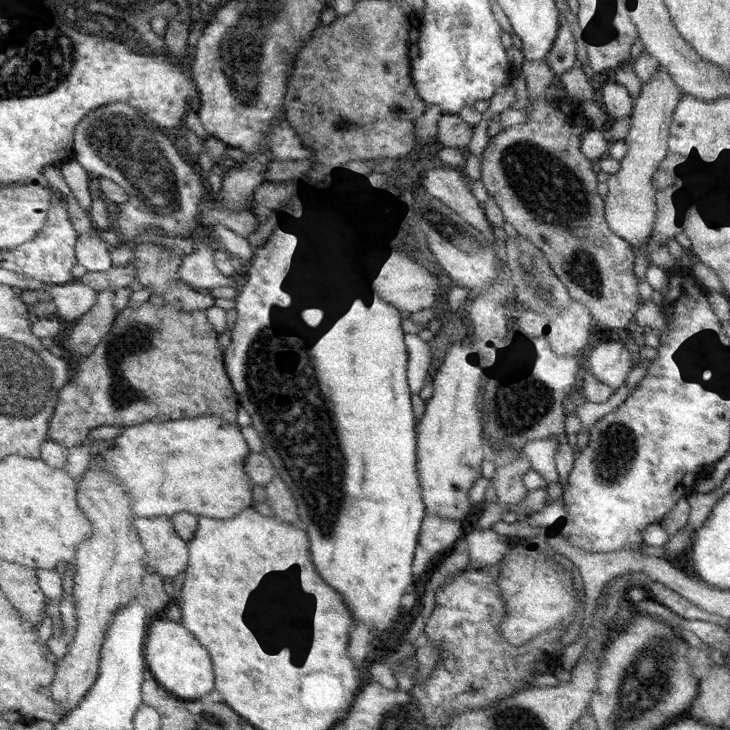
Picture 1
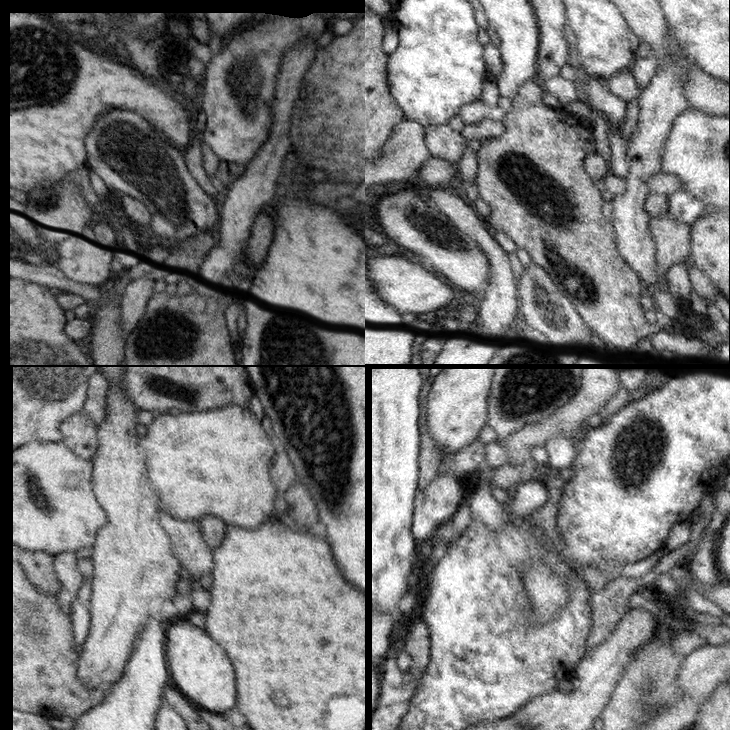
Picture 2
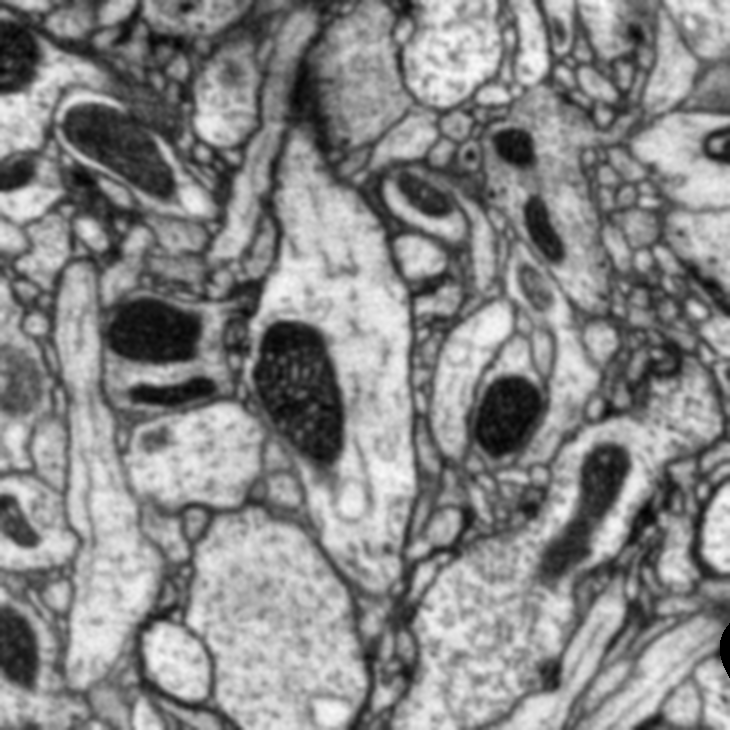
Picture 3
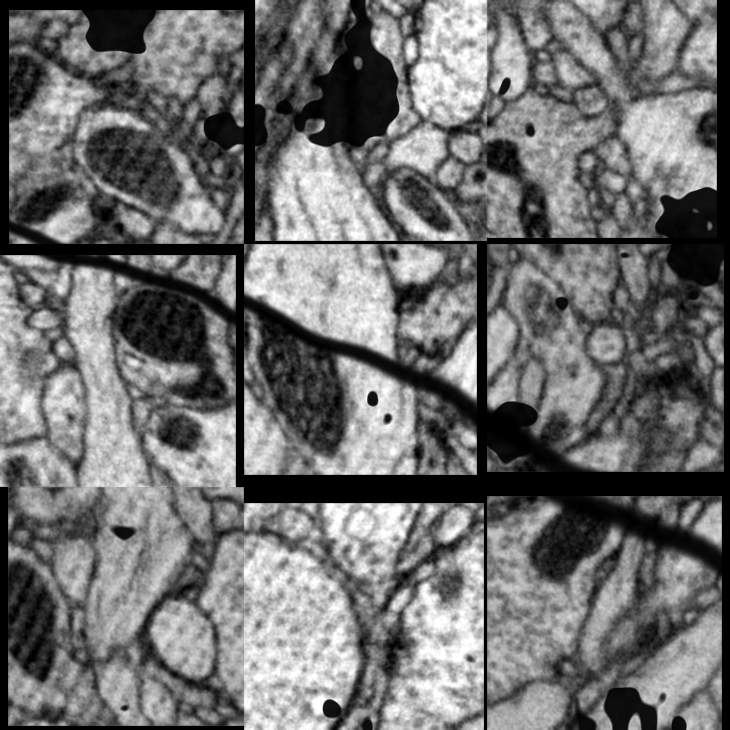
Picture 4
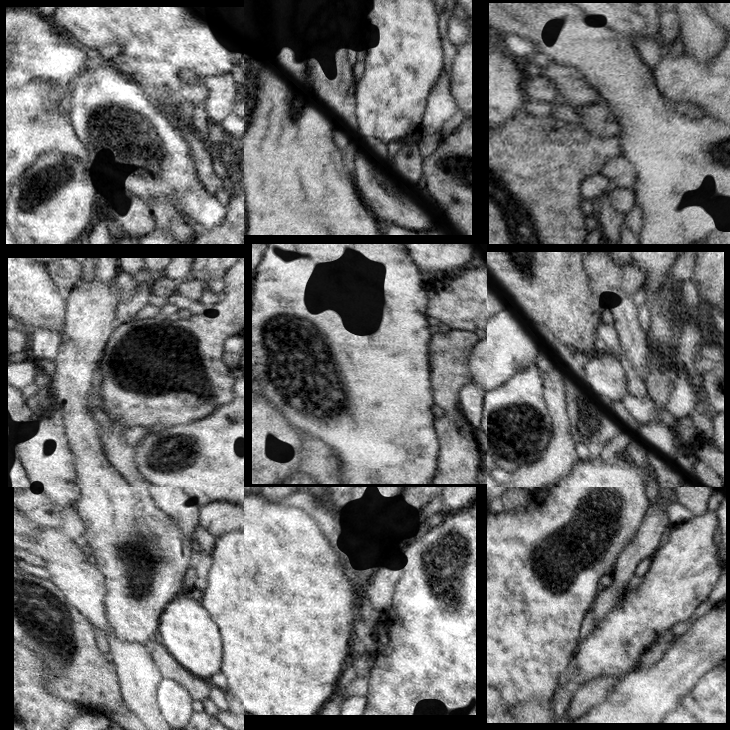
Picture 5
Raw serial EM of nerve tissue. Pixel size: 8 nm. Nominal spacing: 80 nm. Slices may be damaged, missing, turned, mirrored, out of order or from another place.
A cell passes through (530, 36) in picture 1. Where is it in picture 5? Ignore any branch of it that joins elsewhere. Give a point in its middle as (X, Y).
(493, 92)

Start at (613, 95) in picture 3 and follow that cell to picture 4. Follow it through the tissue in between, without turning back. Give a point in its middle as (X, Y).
(571, 77)

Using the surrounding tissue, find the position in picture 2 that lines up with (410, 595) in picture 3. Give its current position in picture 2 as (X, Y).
(413, 583)

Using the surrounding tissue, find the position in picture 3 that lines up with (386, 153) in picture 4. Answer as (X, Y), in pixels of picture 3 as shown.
(374, 145)

